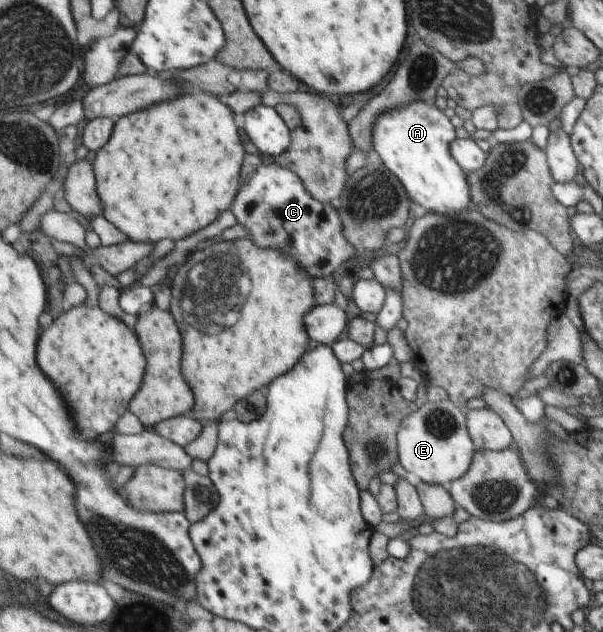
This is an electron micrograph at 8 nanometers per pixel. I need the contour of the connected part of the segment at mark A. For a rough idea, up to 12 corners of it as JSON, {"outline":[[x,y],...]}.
{"outline":[[434,102],[378,114],[372,148],[411,202],[473,206],[456,131]]}

